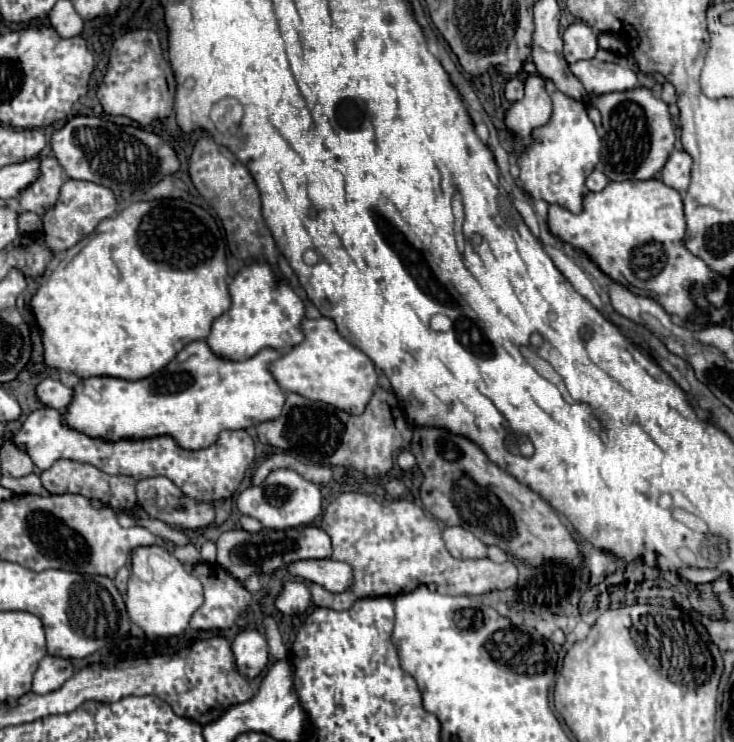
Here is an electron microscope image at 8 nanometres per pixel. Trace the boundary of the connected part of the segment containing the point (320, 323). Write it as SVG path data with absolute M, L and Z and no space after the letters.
M304 318L300 328L304 332L304 340L270 364L270 372L278 386L284 392L296 392L308 400L332 404L350 414L362 414L378 386L378 376L372 360L348 340L344 340L330 318Z

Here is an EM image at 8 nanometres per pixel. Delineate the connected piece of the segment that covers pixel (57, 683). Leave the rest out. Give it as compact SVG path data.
M44 656L34 674L32 690L36 694L46 694L46 692L58 690L72 674L74 674L74 666L70 660L56 658L56 656Z

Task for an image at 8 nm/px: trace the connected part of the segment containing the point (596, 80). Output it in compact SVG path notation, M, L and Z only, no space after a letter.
M602 52L604 58L596 56L592 60L580 60L570 66L570 72L582 80L588 94L610 94L624 92L636 86L636 72L626 56L614 52Z

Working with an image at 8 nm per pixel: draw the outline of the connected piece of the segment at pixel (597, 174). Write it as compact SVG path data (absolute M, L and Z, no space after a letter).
M594 170L594 172L588 176L588 180L586 180L586 188L588 188L588 190L592 190L592 192L604 190L604 188L606 188L606 184L608 184L608 178L606 178L600 170Z

